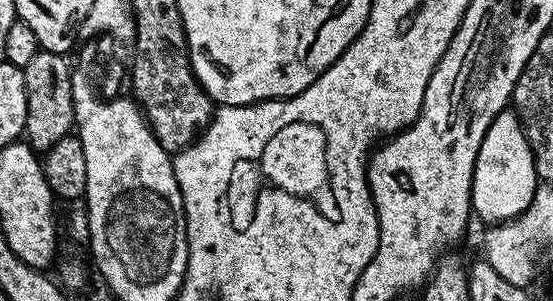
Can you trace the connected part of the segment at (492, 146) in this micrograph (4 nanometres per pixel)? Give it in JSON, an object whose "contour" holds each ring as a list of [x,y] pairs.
{"contour":[[[511,108],[503,109],[494,123],[490,123],[482,139],[482,147],[478,151],[478,159],[472,172],[472,208],[475,216],[480,216],[487,223],[510,221],[513,217],[519,217],[530,207],[537,188],[536,157],[532,154],[532,144],[528,141],[527,132],[519,116]]]}

